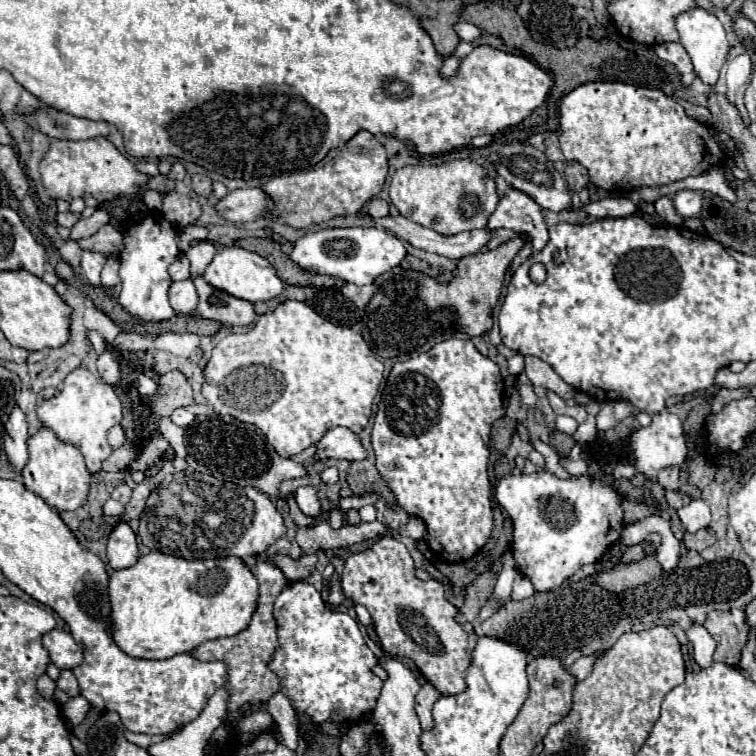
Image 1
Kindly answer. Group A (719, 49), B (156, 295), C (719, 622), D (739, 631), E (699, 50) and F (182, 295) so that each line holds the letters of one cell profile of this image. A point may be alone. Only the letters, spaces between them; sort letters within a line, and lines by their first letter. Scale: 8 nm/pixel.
A E
B
C D
F

